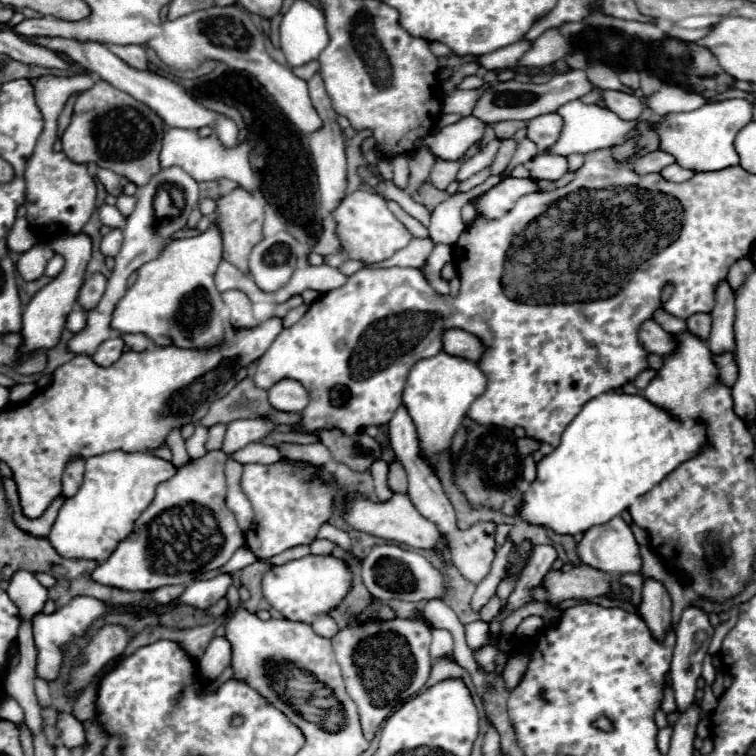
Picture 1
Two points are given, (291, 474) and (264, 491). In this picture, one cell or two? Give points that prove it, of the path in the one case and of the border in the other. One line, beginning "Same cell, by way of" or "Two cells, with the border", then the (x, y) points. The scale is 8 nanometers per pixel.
Same cell, by way of (276, 480)

